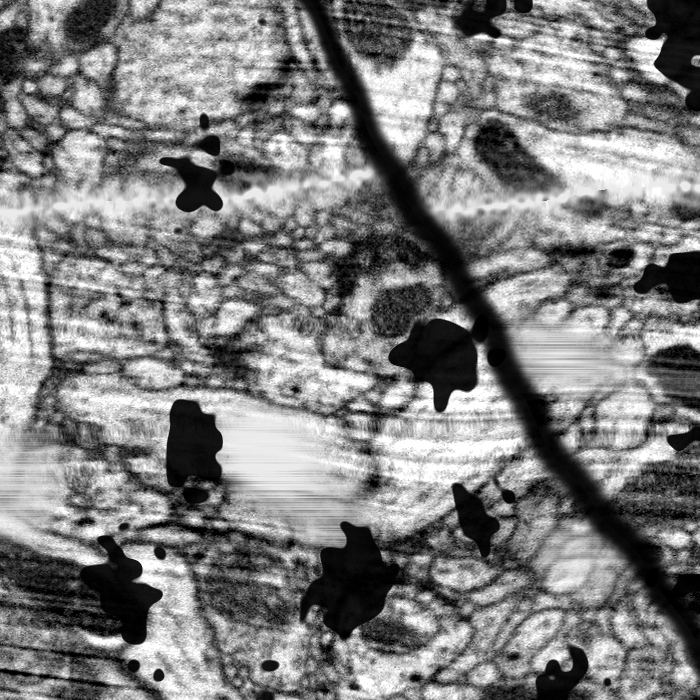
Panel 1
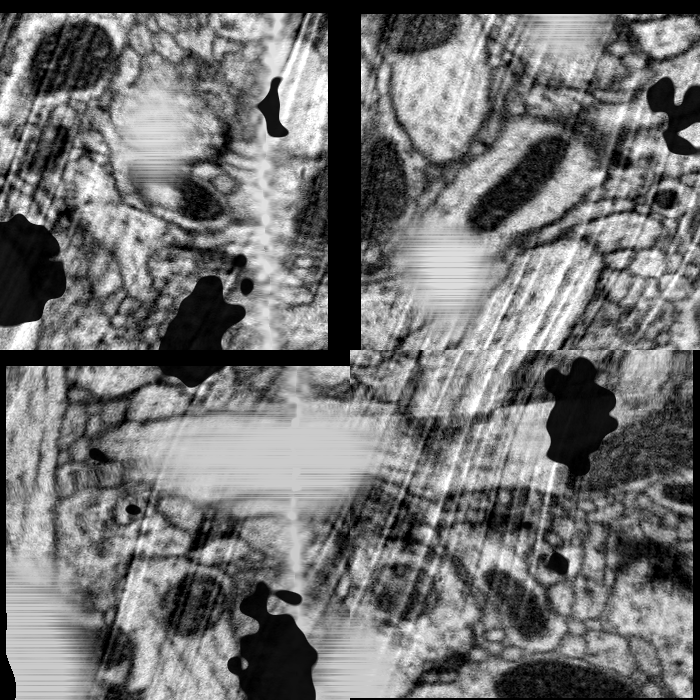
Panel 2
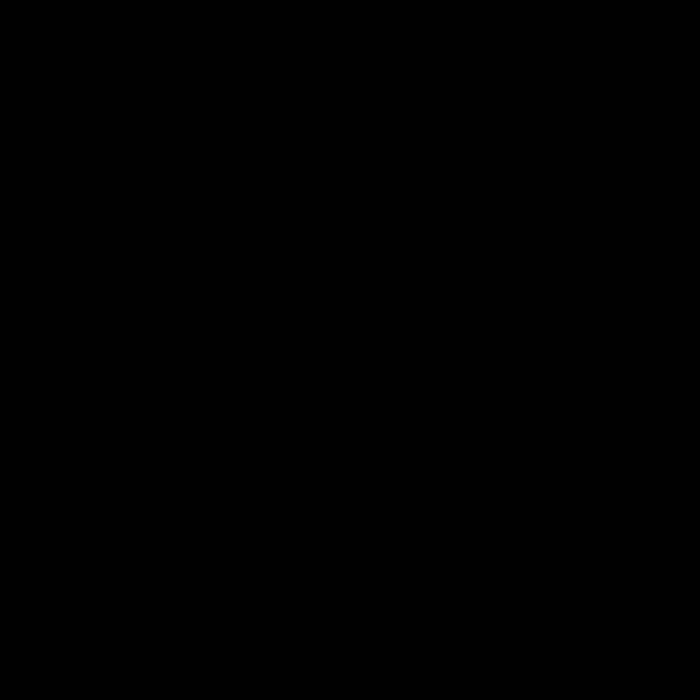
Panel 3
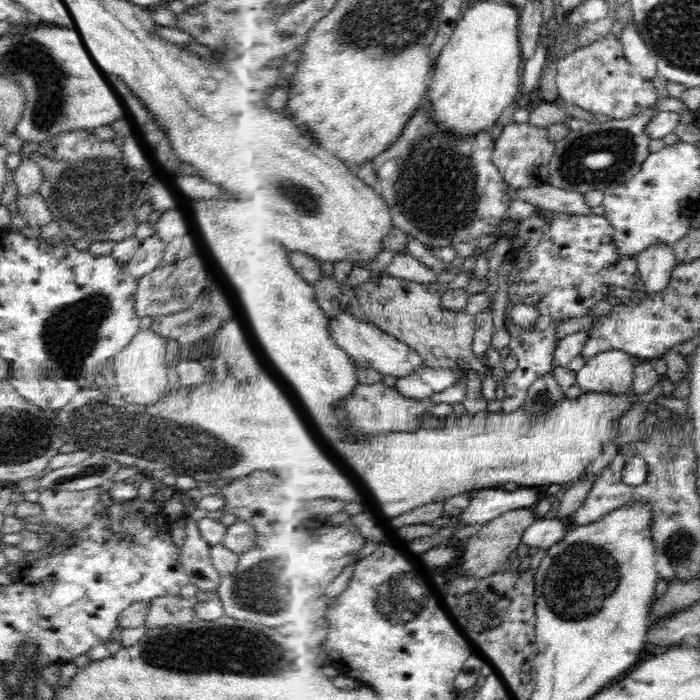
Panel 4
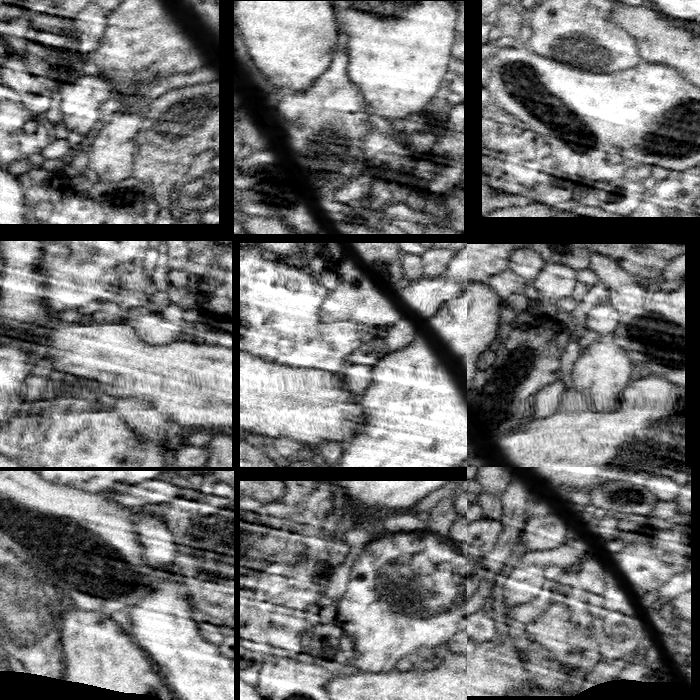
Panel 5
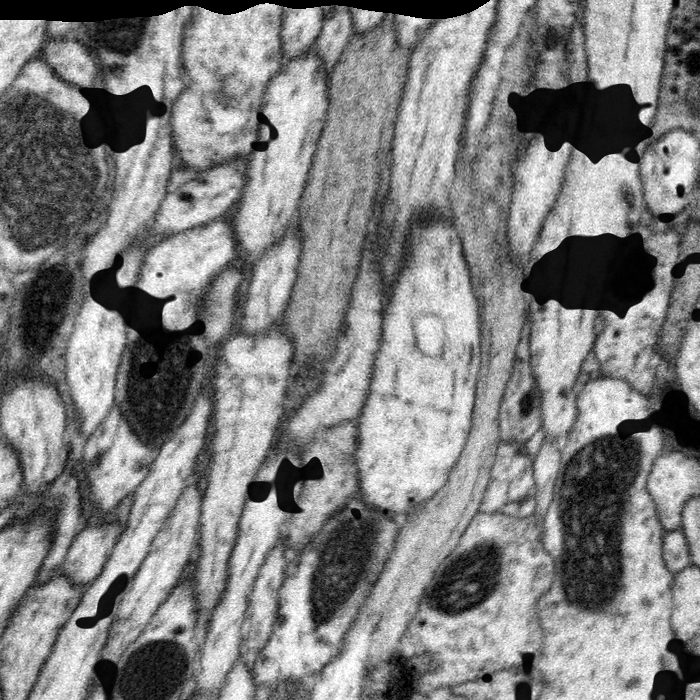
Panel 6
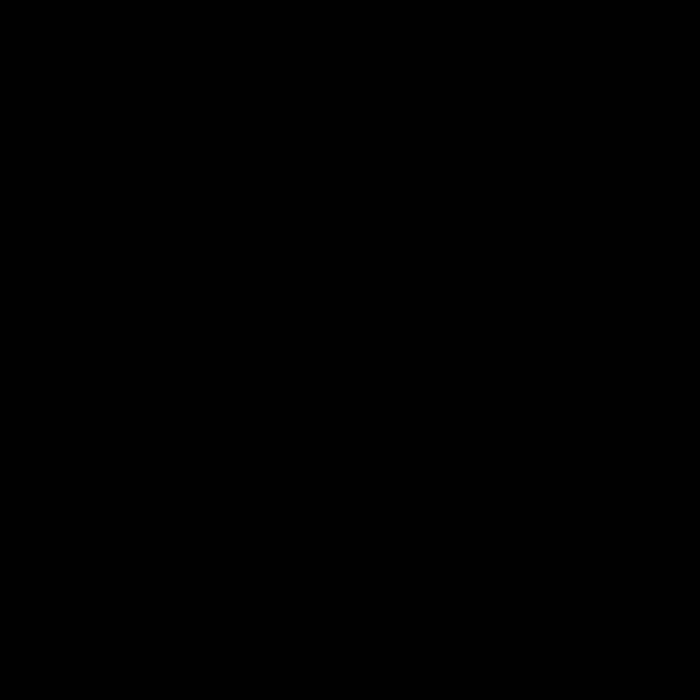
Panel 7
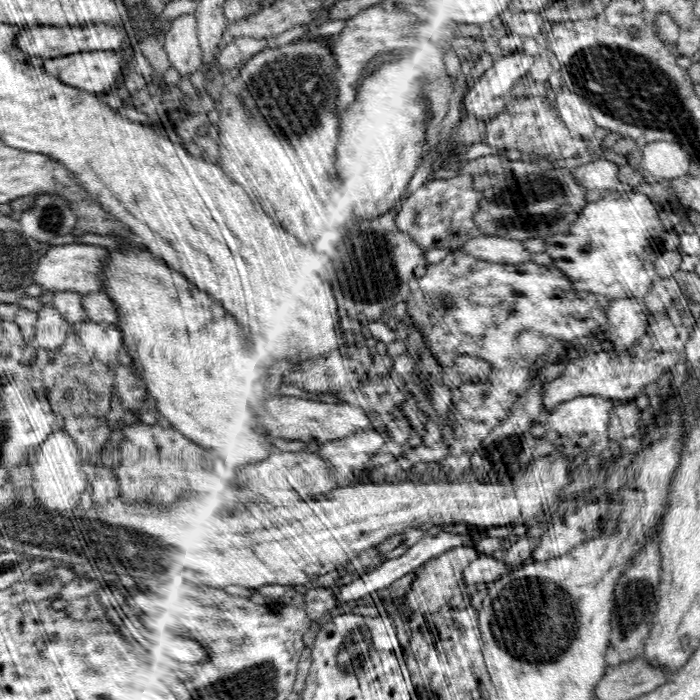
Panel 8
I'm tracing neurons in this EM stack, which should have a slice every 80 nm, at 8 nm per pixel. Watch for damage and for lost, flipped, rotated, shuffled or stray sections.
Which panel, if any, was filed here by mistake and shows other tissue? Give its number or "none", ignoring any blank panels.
6

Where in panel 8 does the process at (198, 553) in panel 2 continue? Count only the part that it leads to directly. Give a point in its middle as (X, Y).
(484, 571)

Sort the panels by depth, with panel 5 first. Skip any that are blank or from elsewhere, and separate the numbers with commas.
5, 1, 2, 4, 8

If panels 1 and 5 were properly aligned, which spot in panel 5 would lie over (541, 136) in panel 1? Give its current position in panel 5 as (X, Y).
(565, 74)

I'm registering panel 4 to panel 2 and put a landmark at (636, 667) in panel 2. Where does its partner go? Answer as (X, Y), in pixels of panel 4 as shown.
(147, 620)

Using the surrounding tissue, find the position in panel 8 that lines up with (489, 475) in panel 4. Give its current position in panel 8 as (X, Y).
(436, 518)

